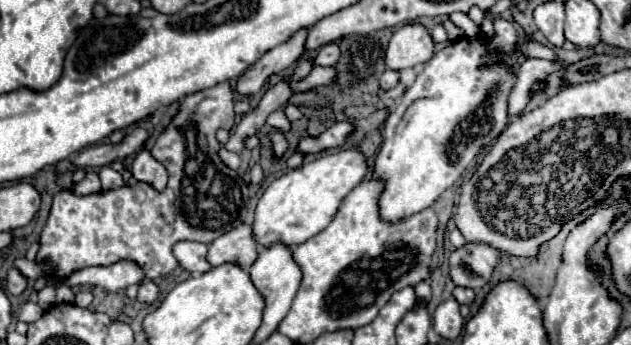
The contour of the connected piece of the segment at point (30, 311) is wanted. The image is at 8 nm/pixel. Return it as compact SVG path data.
M25 302L23 304L23 308L19 310L19 320L21 322L35 322L35 320L39 320L43 316L43 310L35 304L35 302Z

